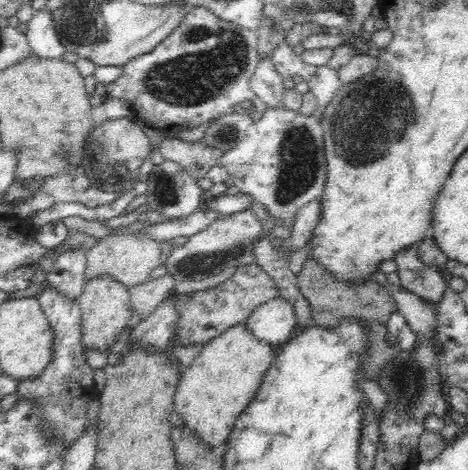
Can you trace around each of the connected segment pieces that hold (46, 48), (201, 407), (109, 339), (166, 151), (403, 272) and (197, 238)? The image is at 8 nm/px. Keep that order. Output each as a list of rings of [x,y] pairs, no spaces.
[[[43,8],[34,10],[27,22],[27,39],[34,54],[42,58],[61,58],[67,50],[58,38],[51,12]]]
[[[242,322],[242,324],[230,326],[222,334],[207,342],[201,352],[190,362],[186,372],[181,374],[173,400],[174,411],[182,417],[183,424],[198,433],[200,438],[203,438],[203,441],[218,454],[226,452],[227,440],[232,432],[232,427],[245,410],[244,408],[248,406],[249,402],[252,402],[258,387],[262,384],[264,375],[276,356],[274,350],[275,347],[256,338]]]
[[[110,275],[90,278],[85,282],[80,297],[76,299],[81,310],[81,341],[84,347],[105,352],[110,344],[116,342],[116,338],[130,320],[130,299],[129,288]]]
[[[168,133],[167,136],[162,142],[160,153],[165,160],[180,164],[196,181],[207,178],[210,169],[219,165],[218,160],[225,154],[221,149],[208,146],[203,140],[185,142]]]
[[[414,246],[400,250],[392,259],[398,268],[401,287],[437,306],[448,282],[443,270],[425,264]]]
[[[250,210],[218,219],[202,232],[189,236],[184,244],[174,246],[164,262],[167,274],[178,281],[201,281],[230,266],[249,265],[254,261],[254,238],[260,234],[263,234],[262,224]]]

